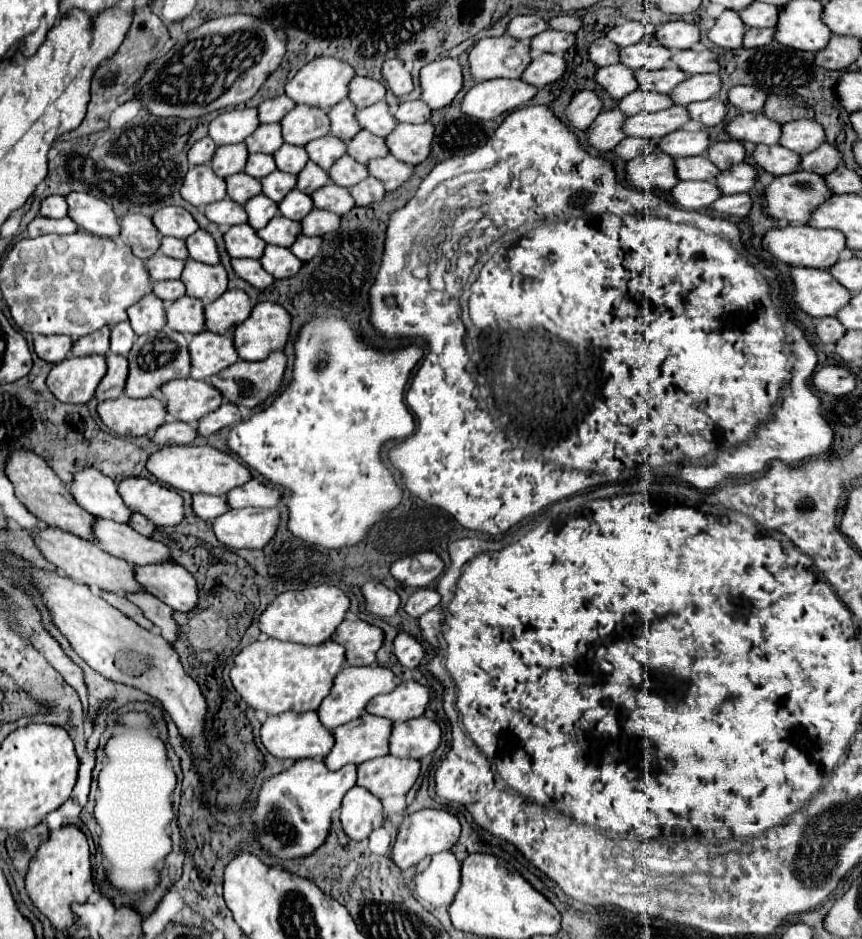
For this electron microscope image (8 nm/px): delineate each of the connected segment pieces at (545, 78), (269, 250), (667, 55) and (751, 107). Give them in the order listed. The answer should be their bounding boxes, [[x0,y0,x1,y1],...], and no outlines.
[[521,54,565,88],[259,246,303,278],[619,42,671,70],[727,86,765,114]]

